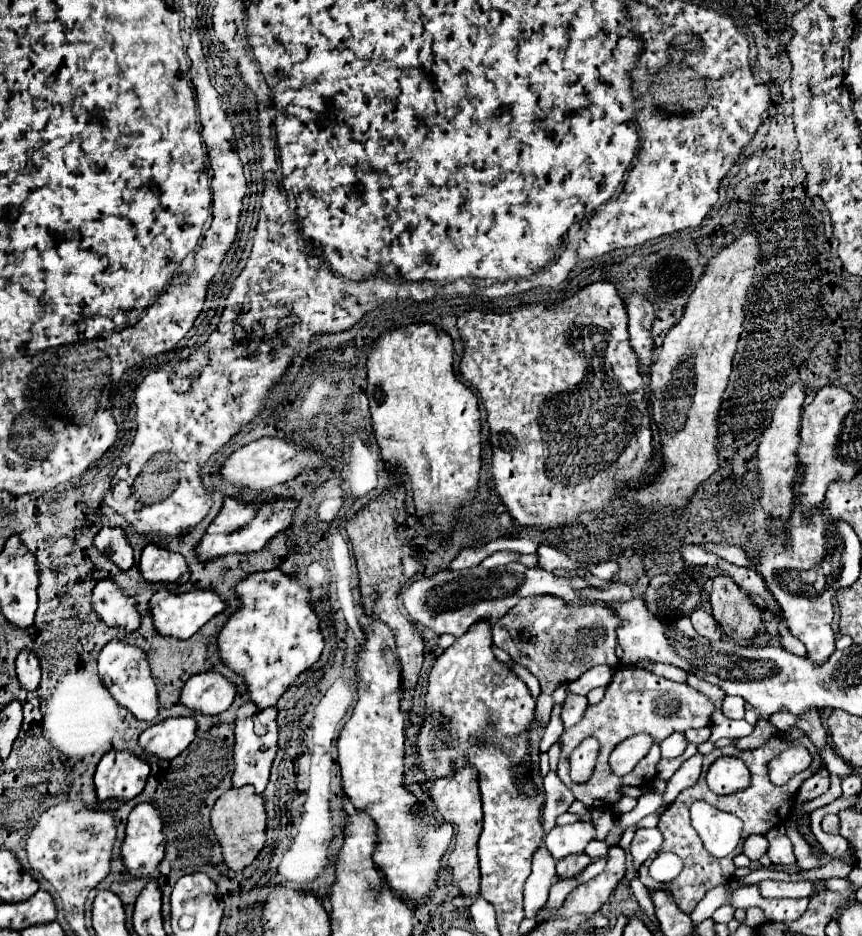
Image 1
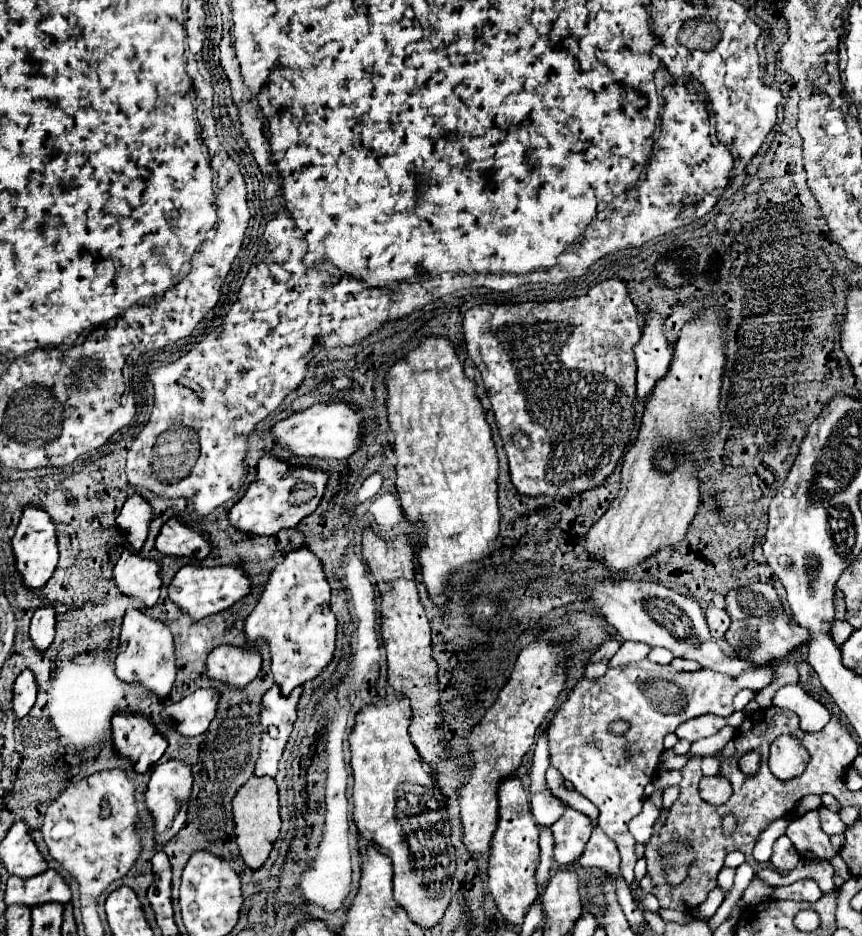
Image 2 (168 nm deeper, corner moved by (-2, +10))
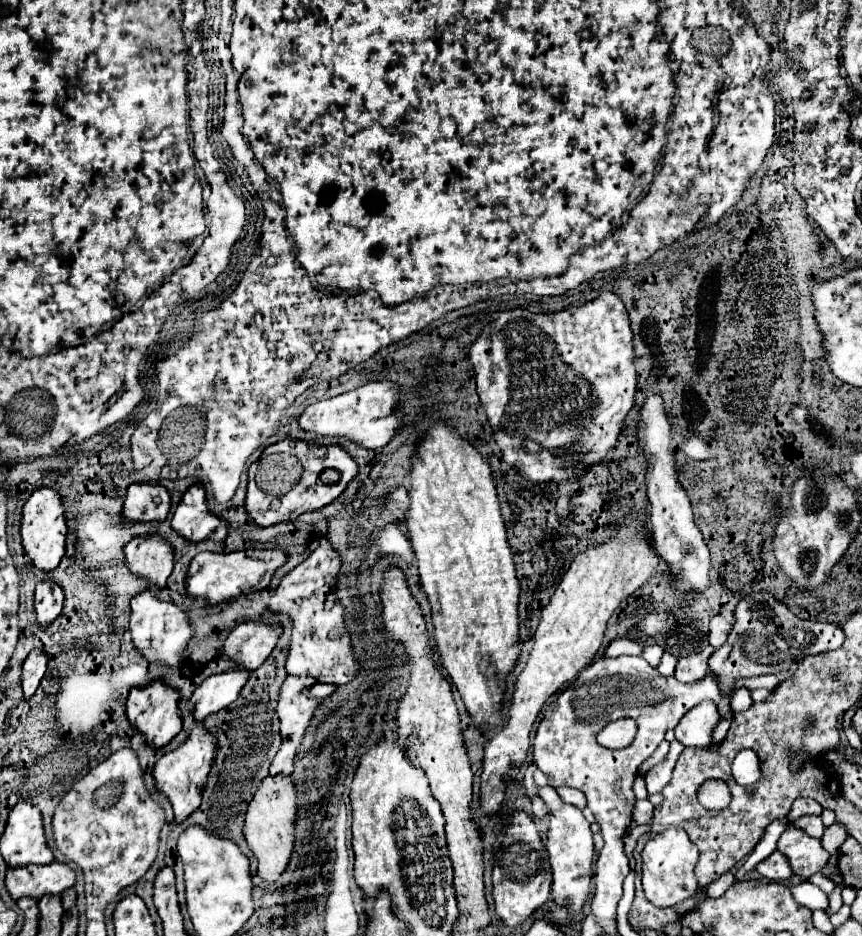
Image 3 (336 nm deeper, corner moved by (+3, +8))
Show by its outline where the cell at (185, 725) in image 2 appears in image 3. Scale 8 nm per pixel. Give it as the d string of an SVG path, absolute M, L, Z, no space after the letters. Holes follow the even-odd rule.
M228 670L228 672L206 678L196 688L190 700L190 704L196 702L194 720L202 722L206 716L216 714L218 710L232 704L242 692L242 686L248 682L248 678L250 678L248 670Z

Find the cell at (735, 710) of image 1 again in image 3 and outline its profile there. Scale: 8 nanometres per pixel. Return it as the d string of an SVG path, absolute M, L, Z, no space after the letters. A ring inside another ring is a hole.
M738 688L730 700L730 706L732 706L732 712L744 712L752 706L752 698L750 698L750 690L746 688Z

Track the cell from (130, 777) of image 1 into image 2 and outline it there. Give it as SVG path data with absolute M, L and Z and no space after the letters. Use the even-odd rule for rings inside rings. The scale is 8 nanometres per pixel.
M117 714L111 722L115 754L133 762L133 770L147 772L165 752L167 740L161 738L153 724L139 714Z

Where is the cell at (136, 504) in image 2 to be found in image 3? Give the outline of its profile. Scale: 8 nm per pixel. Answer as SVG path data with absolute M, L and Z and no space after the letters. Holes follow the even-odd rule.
M130 484L124 502L124 518L134 522L162 522L170 512L170 494L156 484Z

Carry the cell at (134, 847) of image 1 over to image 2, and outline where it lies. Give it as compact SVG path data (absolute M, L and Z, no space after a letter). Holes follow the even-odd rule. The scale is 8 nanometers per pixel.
M165 762L161 766L155 766L151 780L147 784L145 792L145 806L153 818L153 840L157 846L167 844L185 824L185 812L187 812L187 796L193 786L193 776L191 776L191 766L185 762Z

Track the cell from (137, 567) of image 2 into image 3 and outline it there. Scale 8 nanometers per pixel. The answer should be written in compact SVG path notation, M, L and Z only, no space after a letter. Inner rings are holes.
M136 536L126 546L126 566L132 574L148 578L160 588L166 586L168 576L174 568L174 548L162 536Z

